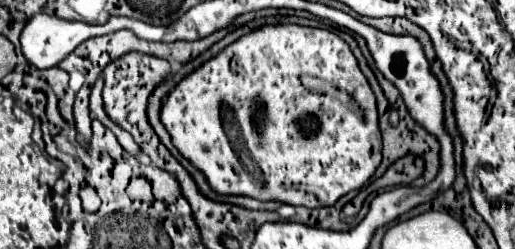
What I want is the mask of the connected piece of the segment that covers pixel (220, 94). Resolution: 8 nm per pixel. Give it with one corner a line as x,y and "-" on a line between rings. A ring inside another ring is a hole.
280,24
280,26
264,26
262,30
256,30
248,36
242,36
228,48
224,48
216,58
208,60
204,66
200,66
196,72
186,76
166,98
162,106
162,122
166,130
170,132
174,146
180,150
184,158
188,158
196,168
200,168
210,186
220,194
244,194
258,200
278,200
292,206
306,206
306,208
324,208
332,206
340,196
344,196
350,190
362,188
372,174
376,172
380,160
382,160
382,138
378,130
378,110
376,110
376,98
374,92
360,72
356,58
348,44
336,36
330,30
320,28
306,28
296,24
-
308,76
316,82
316,86
328,86
328,88
304,88
300,78

